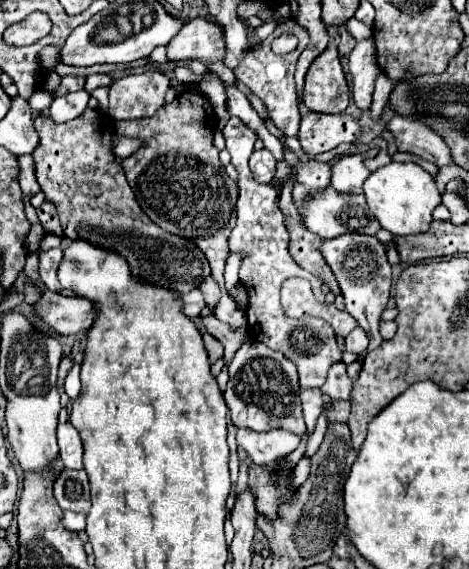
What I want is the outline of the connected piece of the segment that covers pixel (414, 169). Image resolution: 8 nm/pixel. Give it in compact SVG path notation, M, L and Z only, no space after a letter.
M392 161L380 167L364 181L364 195L380 227L392 235L416 235L420 231L428 231L432 223L432 211L442 203L432 175L416 163Z

